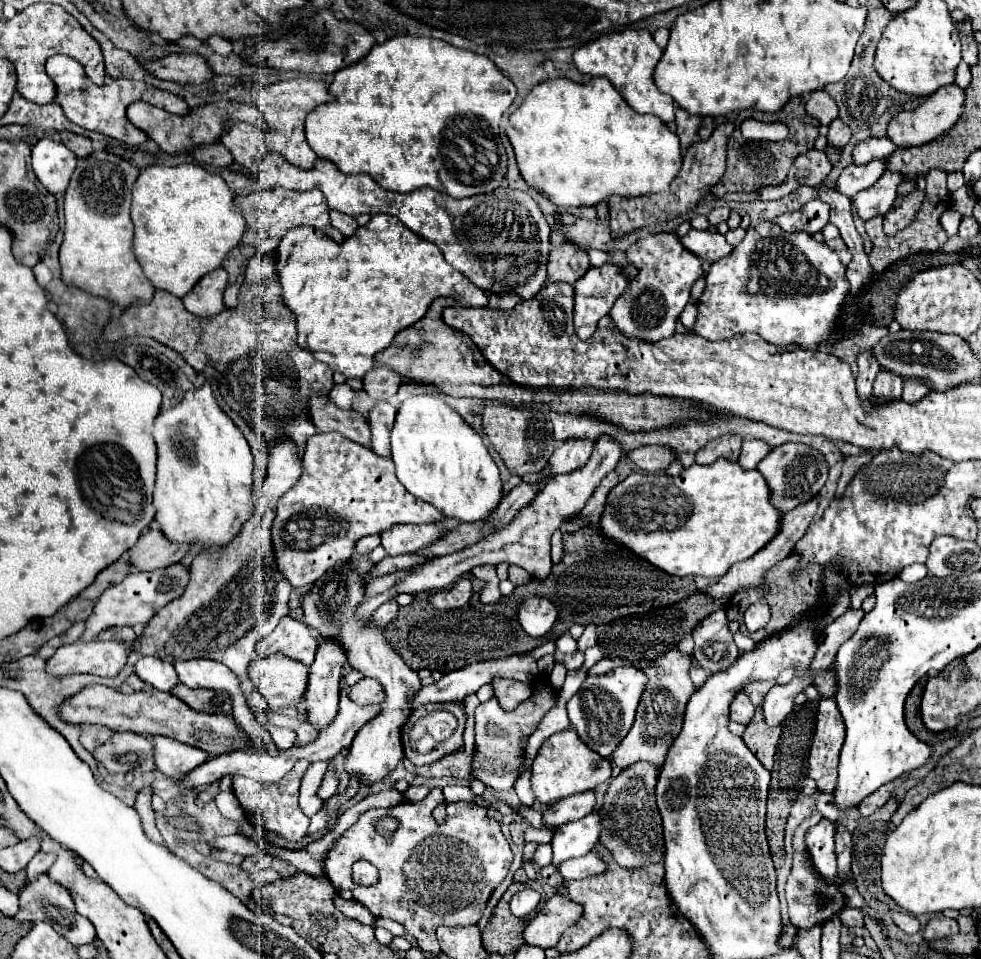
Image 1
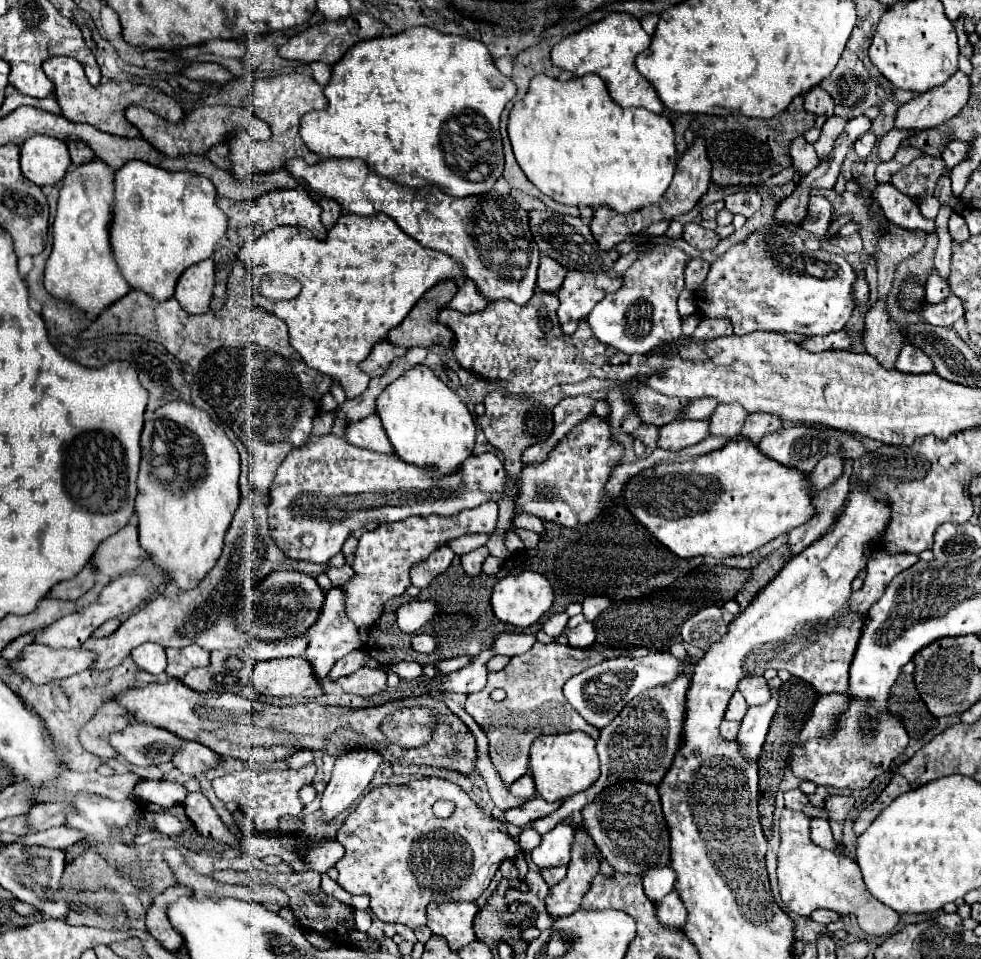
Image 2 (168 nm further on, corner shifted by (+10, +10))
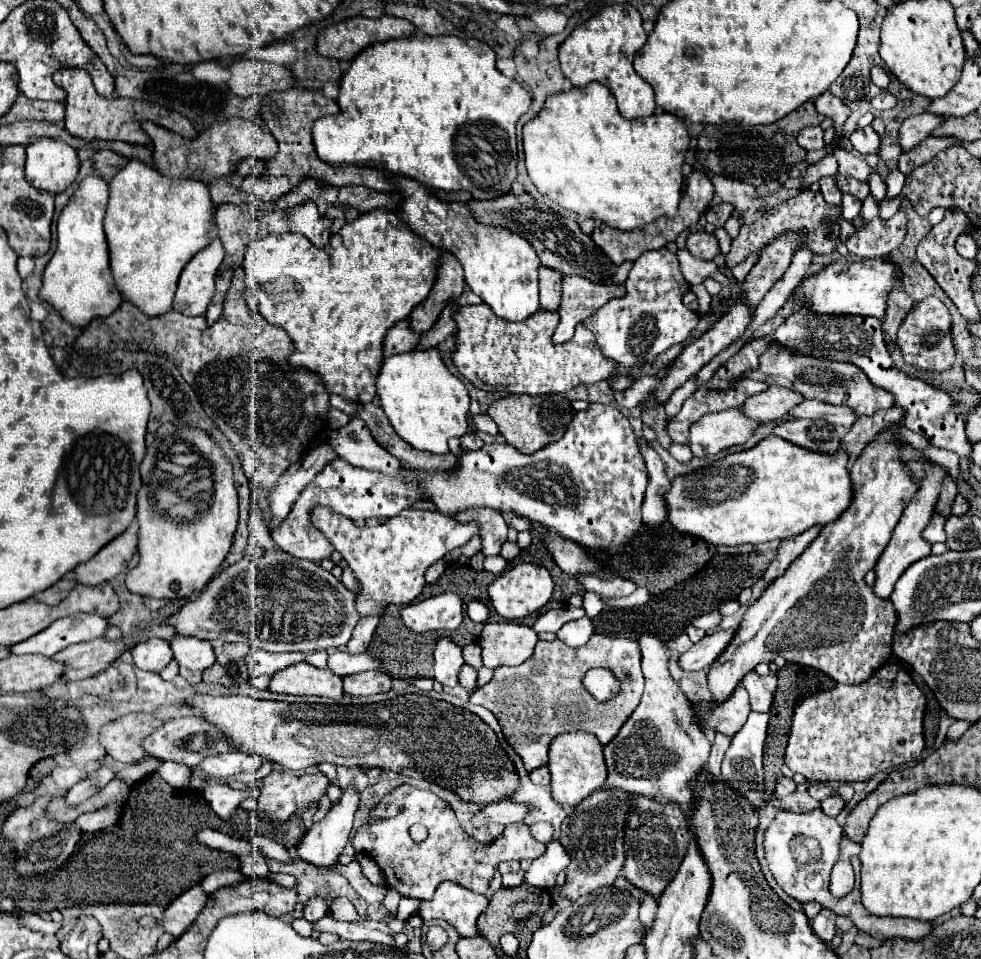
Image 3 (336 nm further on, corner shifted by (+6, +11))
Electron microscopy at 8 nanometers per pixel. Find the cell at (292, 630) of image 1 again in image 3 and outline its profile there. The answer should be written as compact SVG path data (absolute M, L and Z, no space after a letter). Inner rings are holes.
M251 649L247 655L247 665L251 675L273 675L297 661L303 661L305 653L269 653L263 649Z

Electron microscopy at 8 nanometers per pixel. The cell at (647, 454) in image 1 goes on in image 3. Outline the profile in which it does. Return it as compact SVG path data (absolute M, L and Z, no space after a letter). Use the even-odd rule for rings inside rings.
M739 409L709 413L689 429L689 449L695 457L717 455L719 451L745 443L759 423L747 419Z

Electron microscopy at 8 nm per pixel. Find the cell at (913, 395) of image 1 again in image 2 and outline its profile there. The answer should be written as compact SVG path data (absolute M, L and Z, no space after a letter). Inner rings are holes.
M907 342L899 352L895 368L899 368L901 372L909 372L909 374L923 374L923 372L933 370L933 362L921 348L915 348Z

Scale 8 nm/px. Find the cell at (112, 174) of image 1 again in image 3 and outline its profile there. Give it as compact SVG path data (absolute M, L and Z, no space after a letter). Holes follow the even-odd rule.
M89 175L75 189L67 207L57 221L57 249L43 271L43 287L39 297L51 303L61 317L77 327L85 327L95 317L111 315L121 303L123 295L109 269L109 247L103 231L103 217L109 199L109 183L103 177Z

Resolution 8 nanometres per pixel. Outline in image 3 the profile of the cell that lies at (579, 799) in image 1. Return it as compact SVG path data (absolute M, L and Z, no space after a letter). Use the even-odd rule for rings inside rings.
M503 799L499 803L491 803L483 809L483 813L479 817L473 819L475 827L479 825L487 825L487 823L501 823L501 825L513 825L513 823L521 823L529 813L531 813L531 805L523 805L523 803L513 803L511 799Z

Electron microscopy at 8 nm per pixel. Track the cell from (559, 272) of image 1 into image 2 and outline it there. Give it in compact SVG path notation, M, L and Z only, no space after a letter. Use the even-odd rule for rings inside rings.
M541 258L537 286L541 292L557 292L567 270L561 264L555 264L551 258Z

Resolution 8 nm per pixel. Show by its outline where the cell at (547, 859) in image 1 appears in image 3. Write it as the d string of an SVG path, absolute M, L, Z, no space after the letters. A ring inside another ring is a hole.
M535 823L531 825L531 835L537 839L537 841L549 841L553 837L553 827L549 823Z

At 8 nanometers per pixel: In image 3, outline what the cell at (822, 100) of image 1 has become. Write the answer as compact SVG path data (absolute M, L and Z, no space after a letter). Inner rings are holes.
M825 91L823 95L819 95L815 99L815 107L821 115L833 119L833 129L835 129L837 135L841 135L843 133L843 123L849 117L849 107L839 97L831 95L829 91Z

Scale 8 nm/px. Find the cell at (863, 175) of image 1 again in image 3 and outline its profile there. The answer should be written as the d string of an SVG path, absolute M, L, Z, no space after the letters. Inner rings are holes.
M921 113L921 115L913 115L905 119L899 129L901 151L909 151L911 147L927 139L933 133L933 129L939 127L941 123L943 123L943 117L939 119L939 115L931 115L931 113Z

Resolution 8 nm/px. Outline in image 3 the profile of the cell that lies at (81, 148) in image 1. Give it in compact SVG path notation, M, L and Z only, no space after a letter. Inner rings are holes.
M97 151L97 153L91 157L93 171L95 171L99 177L107 179L107 181L111 181L111 179L117 175L117 171L127 165L127 161L129 161L127 157L121 157L121 155L117 155L117 153L113 153L113 151Z

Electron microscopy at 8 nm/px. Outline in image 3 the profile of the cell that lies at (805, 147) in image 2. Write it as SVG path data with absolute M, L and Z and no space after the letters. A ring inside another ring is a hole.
M807 127L799 133L797 143L805 149L805 151L819 151L825 147L823 141L823 129L821 127Z

